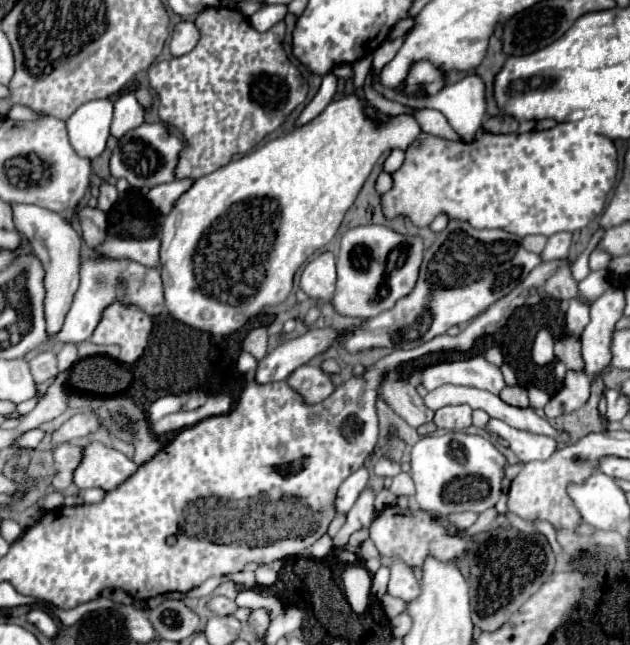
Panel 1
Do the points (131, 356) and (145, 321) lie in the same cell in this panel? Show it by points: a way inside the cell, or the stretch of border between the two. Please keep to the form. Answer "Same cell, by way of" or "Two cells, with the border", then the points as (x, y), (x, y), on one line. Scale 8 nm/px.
Same cell, by way of (136, 340)

